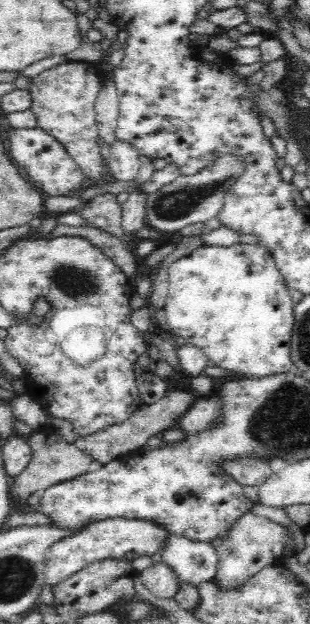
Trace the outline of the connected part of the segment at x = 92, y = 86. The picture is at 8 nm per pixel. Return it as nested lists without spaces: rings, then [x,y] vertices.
[[[67,60],[52,69],[41,71],[31,77],[29,92],[32,98],[31,112],[35,114],[38,127],[54,136],[81,167],[92,186],[108,186],[113,183],[108,174],[109,164],[101,157],[98,141],[97,113],[95,103],[105,80],[101,62],[75,62]]]

